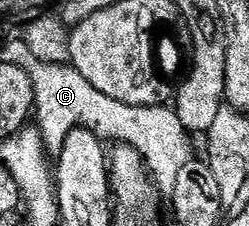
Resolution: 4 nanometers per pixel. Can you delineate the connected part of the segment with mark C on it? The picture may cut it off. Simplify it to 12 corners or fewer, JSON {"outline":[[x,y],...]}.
{"outline":[[35,58],[36,126],[51,155],[71,132],[126,142],[159,191],[192,161],[174,108],[120,104],[69,64]]}

